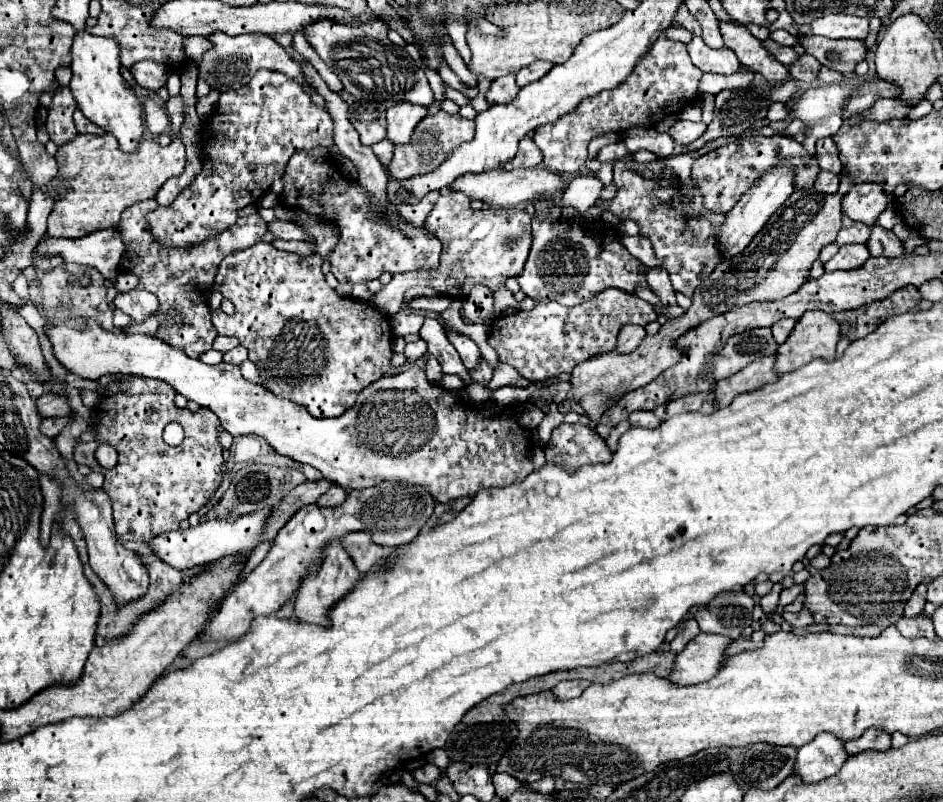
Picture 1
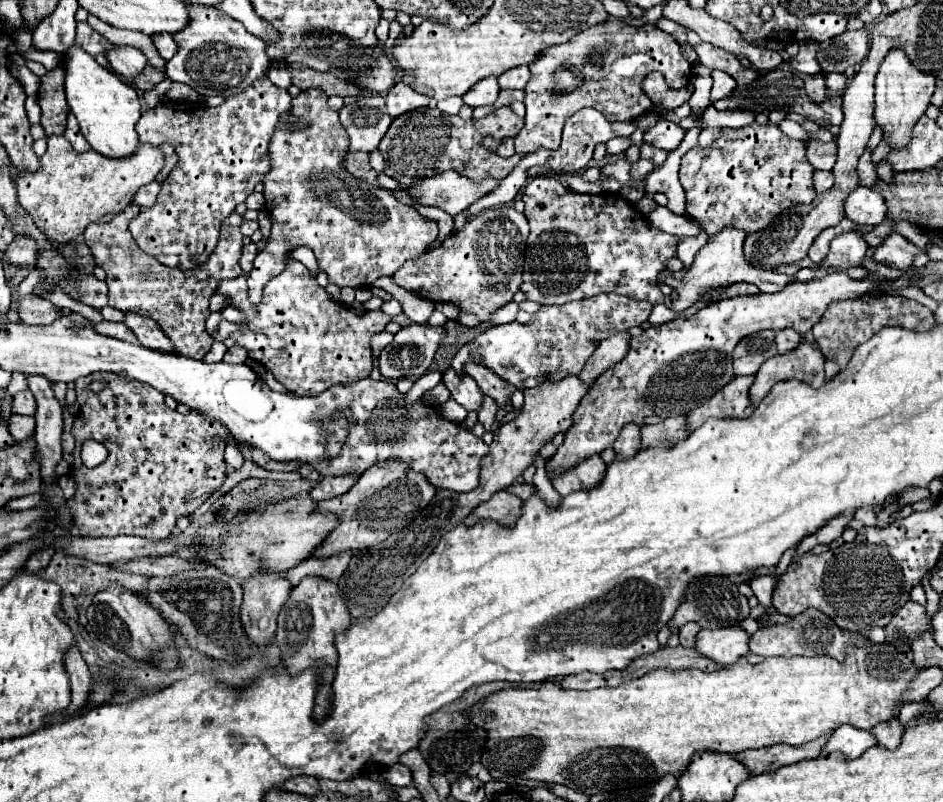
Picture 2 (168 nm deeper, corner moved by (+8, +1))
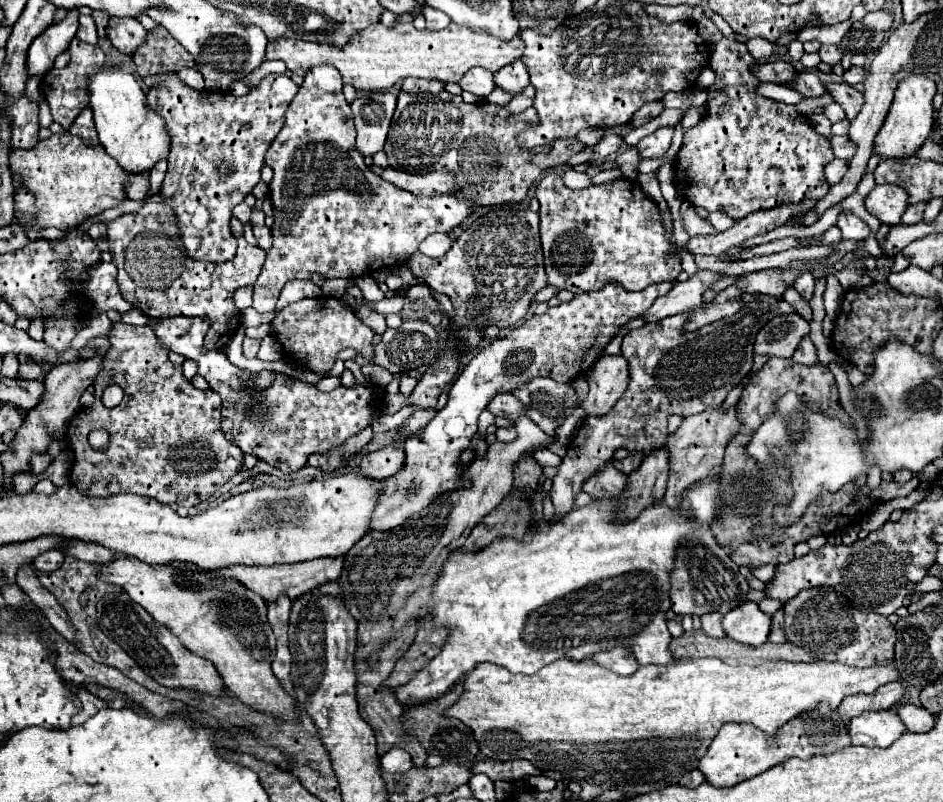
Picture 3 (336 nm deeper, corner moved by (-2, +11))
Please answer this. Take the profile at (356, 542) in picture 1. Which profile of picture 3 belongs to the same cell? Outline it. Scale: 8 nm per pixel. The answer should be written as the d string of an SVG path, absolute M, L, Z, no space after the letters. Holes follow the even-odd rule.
M342 557L330 559L312 559L312 561L304 561L304 563L294 563L294 565L272 565L272 567L242 567L242 565L232 565L232 567L224 567L220 571L216 571L214 575L226 581L238 581L242 583L246 589L252 589L254 593L260 593L260 597L266 603L276 601L278 597L286 595L290 599L300 597L302 593L306 593L308 589L314 589L326 581L336 581L340 577L342 571Z

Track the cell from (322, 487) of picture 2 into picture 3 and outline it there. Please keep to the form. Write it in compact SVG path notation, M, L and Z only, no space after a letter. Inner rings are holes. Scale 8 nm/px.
M388 445L380 447L378 451L372 451L364 455L360 473L374 479L384 479L400 473L404 467L404 447L402 445Z

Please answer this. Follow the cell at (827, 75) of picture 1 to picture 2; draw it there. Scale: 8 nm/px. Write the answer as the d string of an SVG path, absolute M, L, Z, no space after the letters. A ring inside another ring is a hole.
M826 73L826 87L830 91L842 91L848 85L848 79L844 73Z

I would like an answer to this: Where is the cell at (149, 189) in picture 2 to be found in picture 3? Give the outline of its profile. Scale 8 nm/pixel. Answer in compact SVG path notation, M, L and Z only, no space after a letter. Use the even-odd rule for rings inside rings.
M130 175L128 177L128 185L126 189L126 197L134 199L134 201L142 201L148 193L148 175Z

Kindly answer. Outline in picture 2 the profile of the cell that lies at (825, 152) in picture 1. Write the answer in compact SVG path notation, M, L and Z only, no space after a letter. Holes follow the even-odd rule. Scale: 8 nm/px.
M810 141L806 145L806 155L808 161L812 163L814 169L832 169L836 163L836 143L834 141Z

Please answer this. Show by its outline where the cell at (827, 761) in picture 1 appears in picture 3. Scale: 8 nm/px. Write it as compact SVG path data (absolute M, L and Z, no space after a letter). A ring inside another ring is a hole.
M896 709L884 711L864 711L862 715L850 721L850 737L852 745L866 745L866 747L888 747L900 735L904 735L904 723L896 717Z

